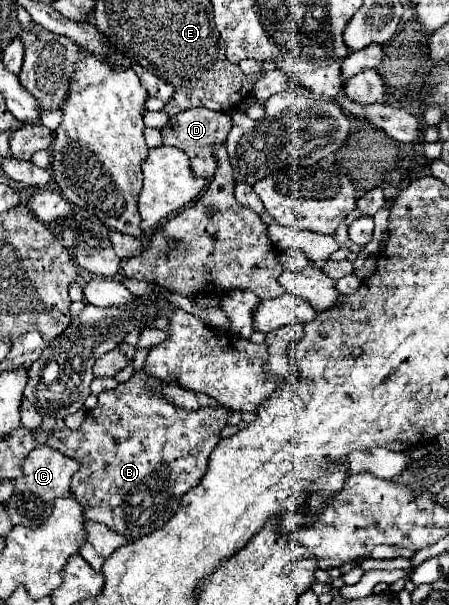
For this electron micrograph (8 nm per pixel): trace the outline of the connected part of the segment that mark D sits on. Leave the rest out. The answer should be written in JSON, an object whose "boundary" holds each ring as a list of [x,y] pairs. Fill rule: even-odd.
{"boundary":[[[189,108],[177,116],[173,116],[167,126],[163,126],[163,144],[181,148],[191,158],[191,168],[197,176],[211,178],[217,170],[217,158],[213,154],[213,146],[223,144],[231,130],[231,116],[225,112],[213,112],[207,108]]]}

